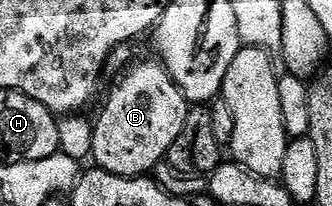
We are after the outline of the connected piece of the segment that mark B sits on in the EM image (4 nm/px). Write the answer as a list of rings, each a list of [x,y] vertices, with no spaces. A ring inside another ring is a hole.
[[[157,59],[142,60],[139,64],[131,63],[119,76],[122,77],[119,78],[118,85],[111,90],[98,120],[93,121],[92,160],[97,167],[112,173],[113,176],[145,176],[153,173],[154,167],[169,157],[172,142],[176,142],[177,136],[180,135],[184,118],[188,118],[192,104],[176,86],[166,67]]]

